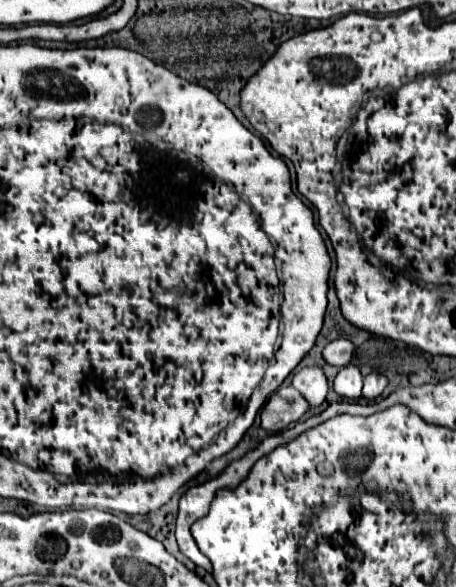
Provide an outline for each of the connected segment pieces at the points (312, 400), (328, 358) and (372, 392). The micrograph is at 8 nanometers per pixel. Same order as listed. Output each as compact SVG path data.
M302 368L298 374L294 374L292 386L308 400L310 408L320 406L328 392L328 382L320 368Z
M338 338L334 342L330 342L324 350L322 350L322 358L326 364L330 366L336 366L336 368L342 368L342 366L348 366L350 360L352 360L352 354L354 354L354 346L344 340L344 338Z
M370 372L366 378L364 378L364 388L362 388L362 398L366 398L366 400L376 400L380 394L382 394L382 390L386 388L386 378L382 376L382 374L378 374L378 372Z

